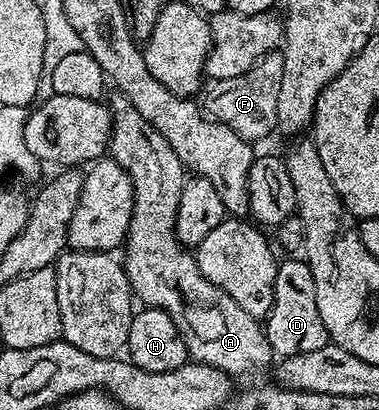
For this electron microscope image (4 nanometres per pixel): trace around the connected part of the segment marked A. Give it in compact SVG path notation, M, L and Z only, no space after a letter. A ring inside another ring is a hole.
M120 94L113 98L108 103L114 117L108 155L130 174L134 190L130 228L124 244L124 266L133 298L139 304L158 307L172 317L186 346L186 354L193 362L212 365L231 377L246 375L261 367L269 368L272 352L263 324L244 313L224 289L212 285L212 281L200 273L197 258L176 237L176 205L180 205L180 193L187 181L180 157L176 157L172 145L136 113L132 101Z

